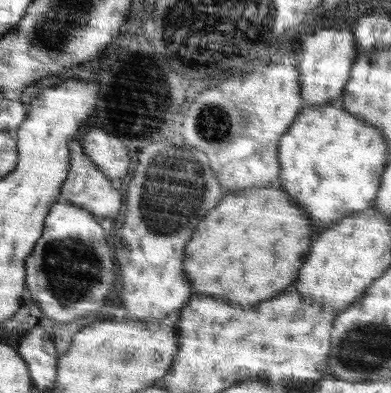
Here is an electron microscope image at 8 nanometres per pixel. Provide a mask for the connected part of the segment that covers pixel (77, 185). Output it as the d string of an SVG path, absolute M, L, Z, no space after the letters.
M84 153L70 155L68 177L61 186L61 200L99 217L116 216L122 208L122 196L94 163Z

